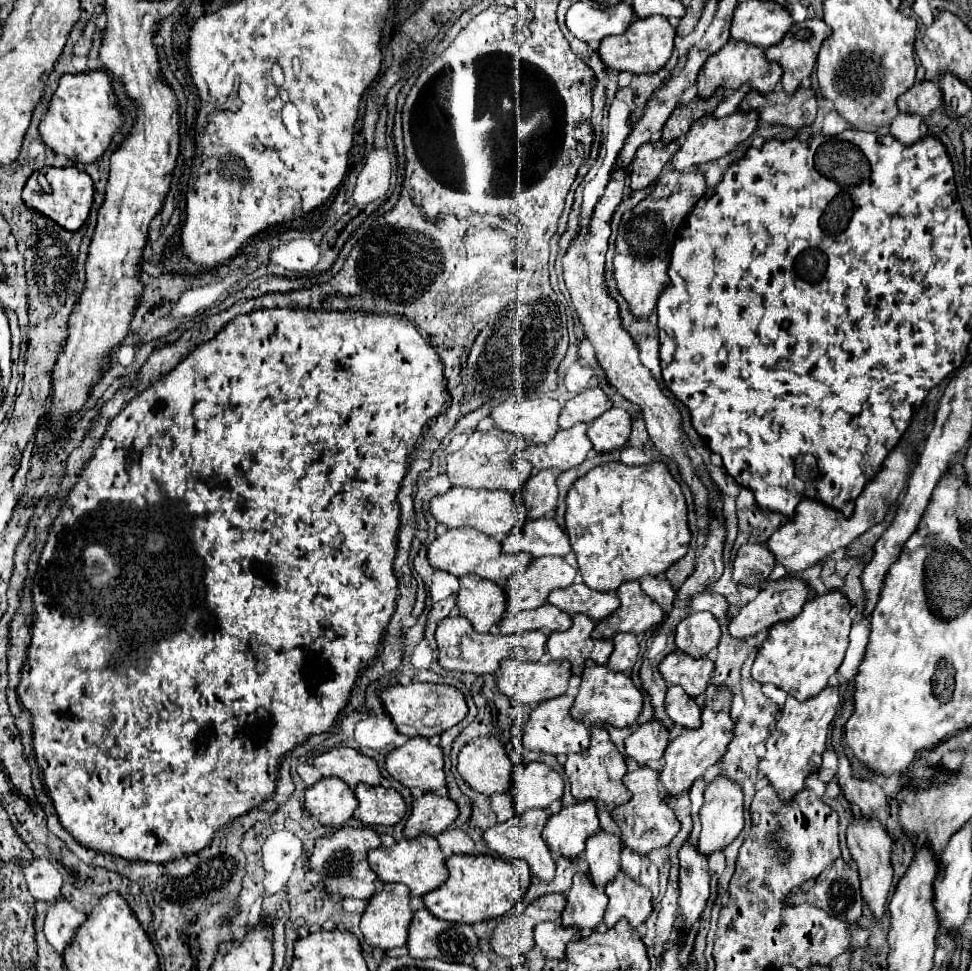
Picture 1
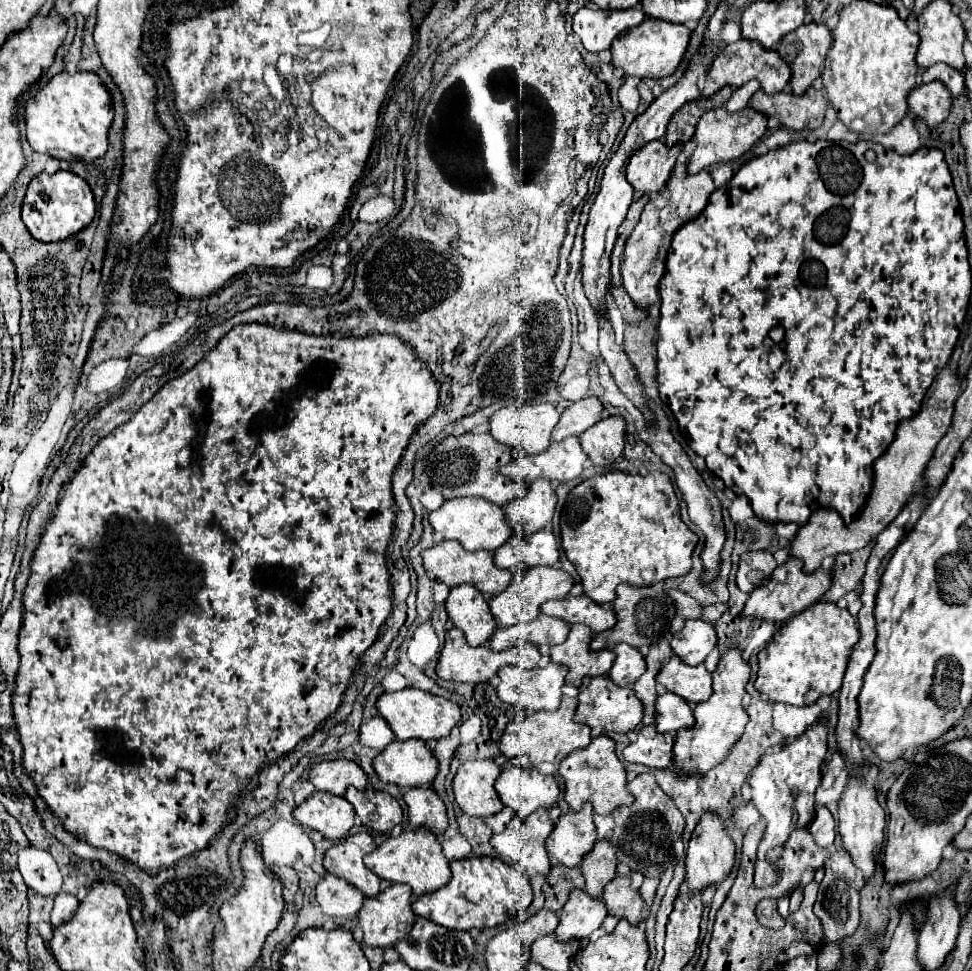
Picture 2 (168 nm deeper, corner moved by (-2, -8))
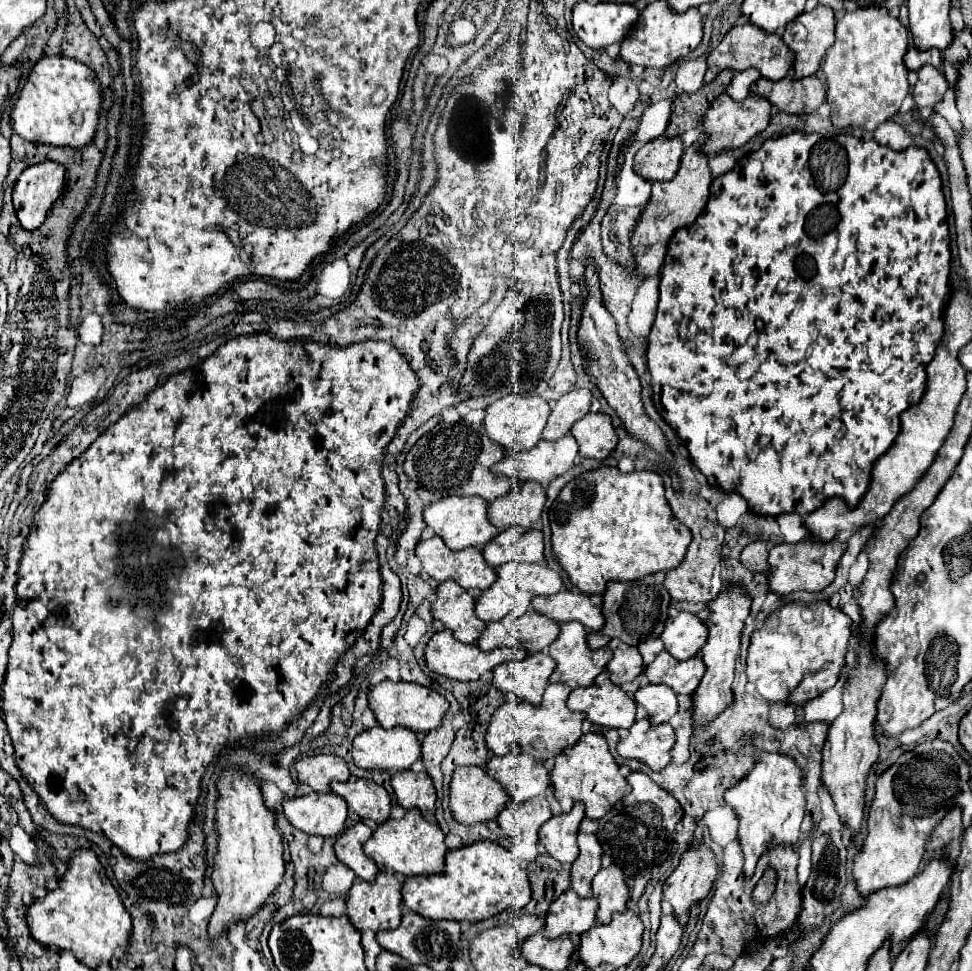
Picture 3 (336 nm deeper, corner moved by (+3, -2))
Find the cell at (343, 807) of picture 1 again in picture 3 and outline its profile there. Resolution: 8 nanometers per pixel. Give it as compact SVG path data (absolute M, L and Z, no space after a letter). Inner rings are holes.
M310 792L284 800L284 814L294 828L328 838L342 832L348 808L340 796Z

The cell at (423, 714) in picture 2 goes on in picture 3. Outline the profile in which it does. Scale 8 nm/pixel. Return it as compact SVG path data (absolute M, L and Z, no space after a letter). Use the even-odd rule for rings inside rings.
M390 680L370 686L368 704L382 728L404 726L404 728L410 728L412 732L430 732L430 730L438 728L438 724L442 724L442 718L448 710L448 700L444 696L440 696L438 692L424 688L420 684L390 682Z

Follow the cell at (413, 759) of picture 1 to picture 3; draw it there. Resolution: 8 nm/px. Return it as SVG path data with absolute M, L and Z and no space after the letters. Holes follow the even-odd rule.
M374 726L370 730L362 730L354 738L354 748L352 748L352 758L358 768L364 770L386 770L386 772L400 772L408 770L418 758L420 758L420 744L416 740L416 734L408 728L382 728Z

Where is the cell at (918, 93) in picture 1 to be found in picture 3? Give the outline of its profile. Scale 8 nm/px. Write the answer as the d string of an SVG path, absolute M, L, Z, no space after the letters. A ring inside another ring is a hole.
M926 64L918 70L918 82L914 86L914 102L918 108L932 108L934 104L942 102L944 92L948 90L948 82L942 76L942 70Z

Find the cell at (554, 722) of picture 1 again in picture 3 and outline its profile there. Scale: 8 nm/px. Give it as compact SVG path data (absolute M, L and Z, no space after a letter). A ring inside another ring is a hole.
M548 684L544 690L544 706L532 706L526 702L504 702L490 718L486 730L486 746L490 752L502 756L506 754L506 740L510 752L530 752L534 758L548 760L558 756L562 750L574 746L582 736L582 720L586 718L582 712L572 712L566 706L566 698L570 694L568 684Z

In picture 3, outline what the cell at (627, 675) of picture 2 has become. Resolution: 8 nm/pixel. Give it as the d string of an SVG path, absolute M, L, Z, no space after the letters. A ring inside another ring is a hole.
M612 640L608 646L614 652L614 658L606 666L606 672L612 682L622 686L626 682L632 682L638 674L642 674L644 662L638 648L622 644L620 640Z

